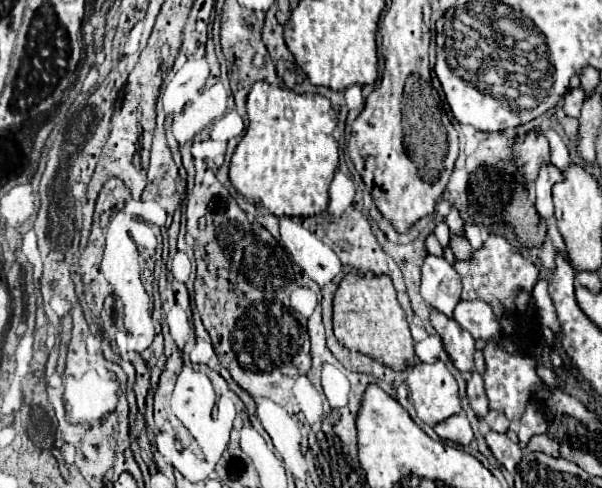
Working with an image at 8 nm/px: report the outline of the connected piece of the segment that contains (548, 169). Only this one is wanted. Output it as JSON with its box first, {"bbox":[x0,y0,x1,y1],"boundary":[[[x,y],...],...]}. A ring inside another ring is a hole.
{"bbox":[535,163,561,219],"boundary":[[[547,163],[541,167],[537,179],[535,179],[535,207],[537,207],[537,213],[547,219],[553,215],[553,201],[551,201],[551,187],[561,181],[561,171],[553,165],[553,163]]]}

